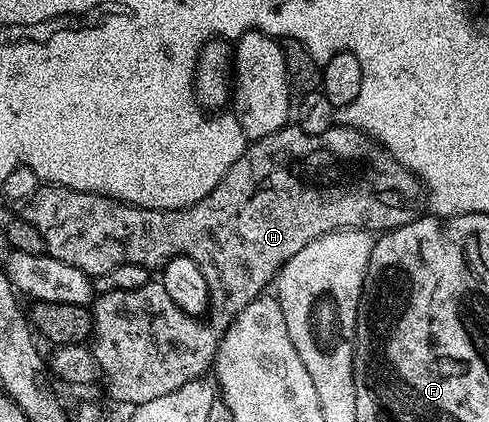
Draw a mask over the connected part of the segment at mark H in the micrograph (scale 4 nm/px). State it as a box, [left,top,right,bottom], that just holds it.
[24,126,424,316]

